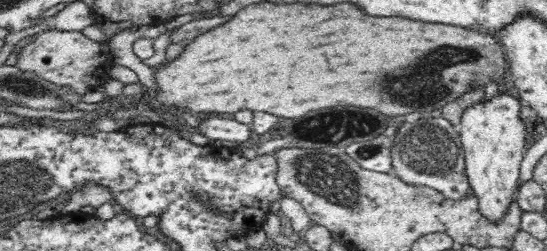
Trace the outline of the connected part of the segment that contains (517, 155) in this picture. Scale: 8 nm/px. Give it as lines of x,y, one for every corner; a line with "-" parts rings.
498,93
463,110
457,126
471,193
479,199
478,209
489,221
499,221
504,216
505,210
513,202
513,193
517,188
527,140
525,123
520,117
522,104
519,97

